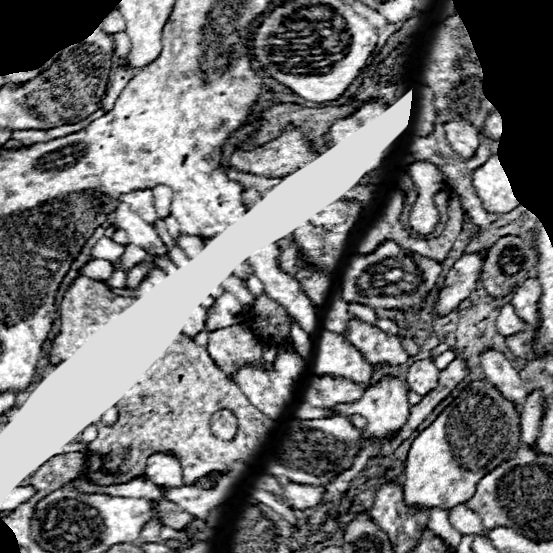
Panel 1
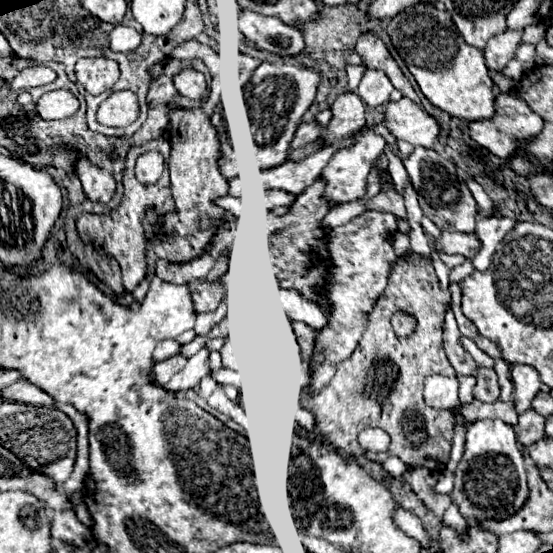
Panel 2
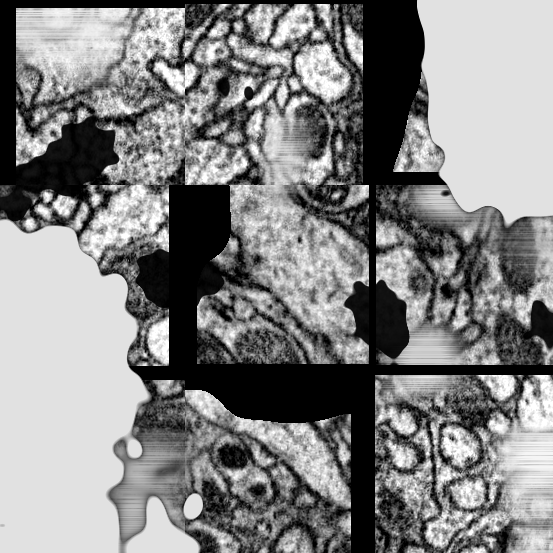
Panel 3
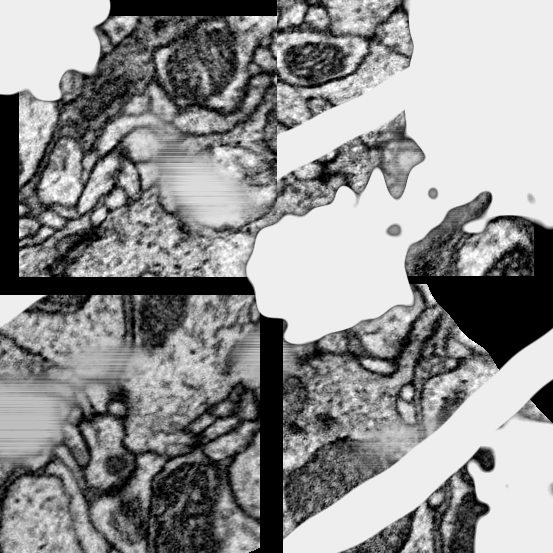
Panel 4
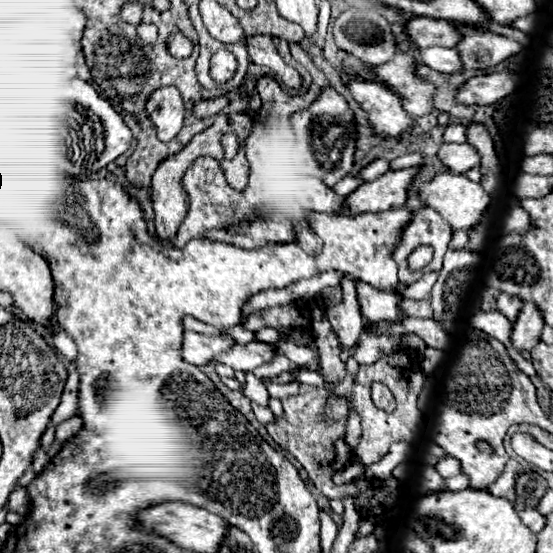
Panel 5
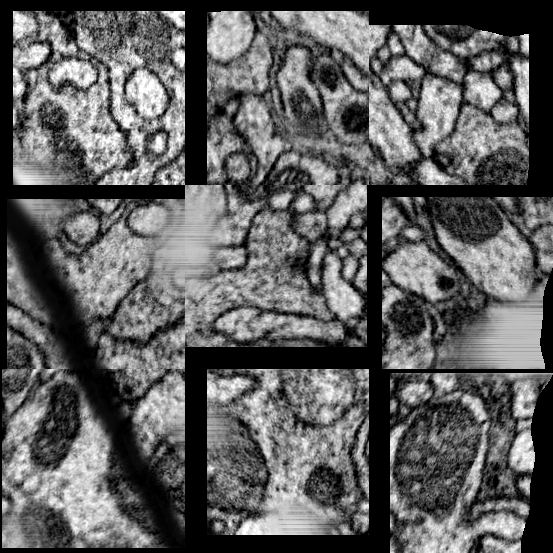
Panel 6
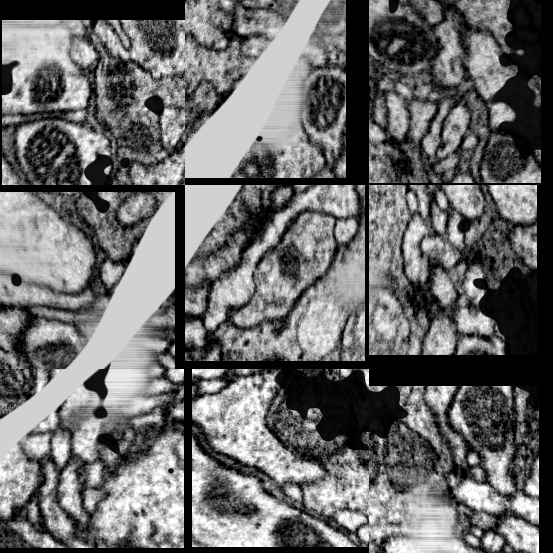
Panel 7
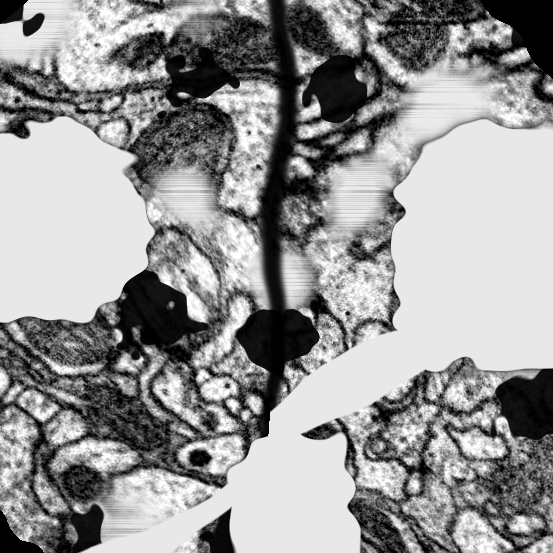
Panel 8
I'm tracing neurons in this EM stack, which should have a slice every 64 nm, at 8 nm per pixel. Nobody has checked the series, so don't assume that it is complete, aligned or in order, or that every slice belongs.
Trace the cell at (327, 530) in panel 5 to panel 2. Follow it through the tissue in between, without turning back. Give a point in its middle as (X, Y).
(410, 523)

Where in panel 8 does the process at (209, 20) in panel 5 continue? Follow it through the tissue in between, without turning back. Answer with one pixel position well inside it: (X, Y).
(474, 443)

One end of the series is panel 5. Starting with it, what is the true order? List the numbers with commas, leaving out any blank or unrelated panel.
5, 1, 2, 3, 6, 8, 4, 7

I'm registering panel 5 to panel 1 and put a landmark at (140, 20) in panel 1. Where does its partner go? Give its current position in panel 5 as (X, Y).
(3, 266)

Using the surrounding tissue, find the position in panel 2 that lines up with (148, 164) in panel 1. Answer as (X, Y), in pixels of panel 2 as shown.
(137, 365)

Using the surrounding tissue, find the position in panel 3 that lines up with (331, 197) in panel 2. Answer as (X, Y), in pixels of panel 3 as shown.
(203, 109)

